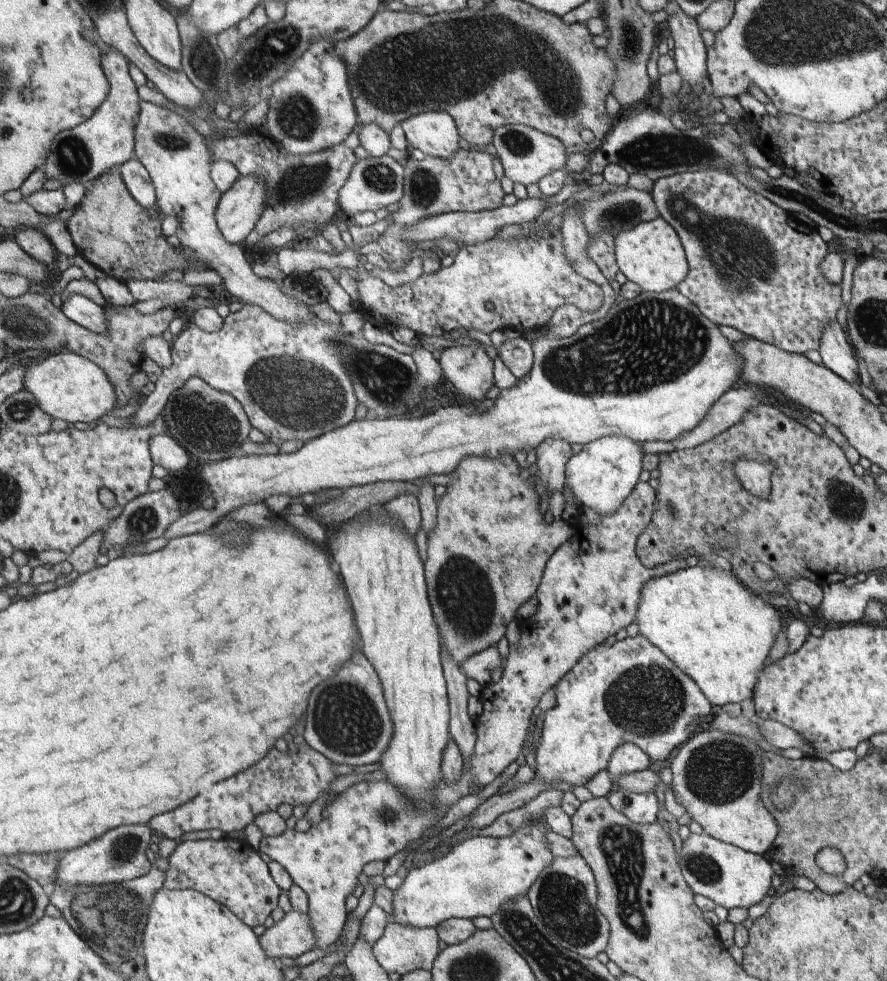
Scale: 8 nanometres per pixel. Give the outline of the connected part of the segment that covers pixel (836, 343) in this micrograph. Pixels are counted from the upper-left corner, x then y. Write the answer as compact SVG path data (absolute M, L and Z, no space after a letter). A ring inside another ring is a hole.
M836 318L829 322L823 330L819 353L826 368L857 387L860 384L860 376L856 352L838 321Z

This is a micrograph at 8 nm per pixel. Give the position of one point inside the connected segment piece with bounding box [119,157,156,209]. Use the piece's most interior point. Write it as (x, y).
(135, 176)

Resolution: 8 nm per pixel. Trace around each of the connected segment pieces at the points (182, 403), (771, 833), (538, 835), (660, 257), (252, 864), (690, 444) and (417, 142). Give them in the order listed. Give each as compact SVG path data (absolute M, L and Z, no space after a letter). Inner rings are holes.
M191 376L178 391L174 392L163 408L166 433L188 452L198 463L219 462L242 454L251 426L246 410L236 397L212 388L200 377Z
M706 728L678 748L678 753L670 762L673 774L670 786L677 803L686 810L686 816L690 821L698 822L704 833L739 846L745 851L764 854L769 851L778 836L779 826L775 818L764 809L757 796L761 774L760 751L748 737Z
M532 822L509 837L483 837L480 834L454 846L449 853L439 859L414 865L402 884L392 891L391 916L388 914L388 923L424 928L437 927L438 924L452 917L470 920L476 917L491 917L504 903L527 896L535 880L554 862L556 857L547 847L546 833L541 824L538 826Z
M660 216L620 233L615 238L614 252L628 282L636 283L642 291L661 293L678 287L687 278L689 264L679 233Z
M204 839L180 843L169 856L169 868L165 872L164 887L169 889L194 889L212 897L212 900L227 905L248 926L263 929L266 918L276 907L280 887L276 884L266 862L256 854L246 840Z
M730 388L706 414L706 418L692 431L685 432L670 444L676 449L693 449L712 440L733 424L736 424L747 410L761 403L764 392L751 388Z
M426 111L400 123L409 149L418 148L426 157L451 159L458 154L459 129L455 117L446 111Z

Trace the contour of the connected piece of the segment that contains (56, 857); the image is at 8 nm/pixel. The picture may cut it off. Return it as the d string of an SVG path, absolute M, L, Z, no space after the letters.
M50 853L45 855L20 855L6 857L8 864L23 869L30 877L41 881L49 889L55 882L56 869L62 854Z

